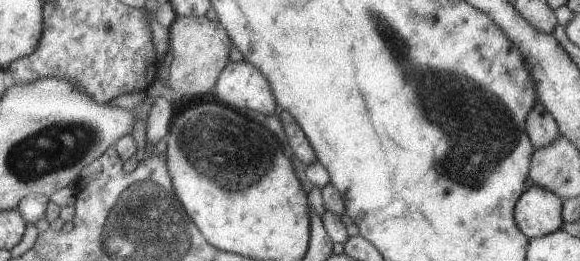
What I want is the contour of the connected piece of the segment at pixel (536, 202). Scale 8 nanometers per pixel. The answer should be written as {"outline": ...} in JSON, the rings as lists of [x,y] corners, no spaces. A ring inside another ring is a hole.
{"outline":[[[536,184],[523,191],[513,207],[513,218],[527,239],[555,232],[562,224],[563,200]]]}

